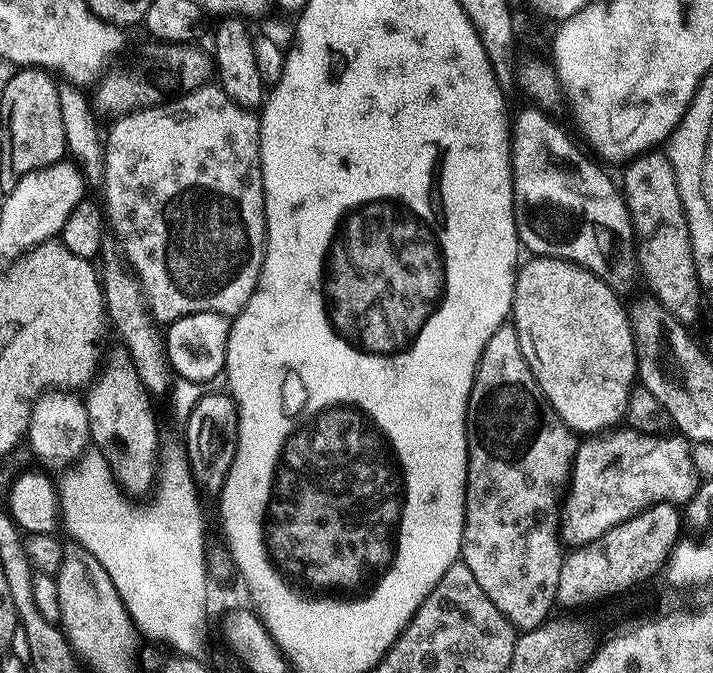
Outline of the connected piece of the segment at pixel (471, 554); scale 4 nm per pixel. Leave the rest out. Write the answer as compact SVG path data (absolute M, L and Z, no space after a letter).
M506 322L494 330L494 338L490 338L486 350L482 350L468 399L468 423L468 485L460 543L462 563L470 566L482 590L486 590L494 606L502 610L513 628L536 628L553 615L552 607L558 604L558 574L565 558L565 553L560 552L558 509L572 474L578 440L540 391L511 323Z

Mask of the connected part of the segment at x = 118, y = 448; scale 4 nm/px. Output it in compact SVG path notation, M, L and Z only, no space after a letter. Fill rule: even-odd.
M128 358L114 361L88 394L86 403L91 443L101 452L97 453L112 472L121 492L136 498L146 495L151 488L153 491L162 464L160 432L152 413L153 397L144 388L132 361Z

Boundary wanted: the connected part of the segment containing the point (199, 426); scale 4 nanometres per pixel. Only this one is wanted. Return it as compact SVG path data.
M223 391L201 395L200 399L192 406L192 411L187 413L188 420L188 457L186 463L192 470L192 479L201 489L206 488L212 494L219 493L226 482L226 474L230 474L230 466L234 462L234 454L238 446L240 414L237 403L231 395Z

